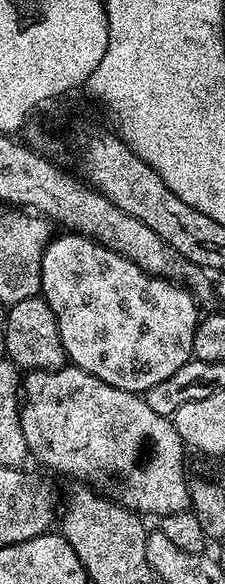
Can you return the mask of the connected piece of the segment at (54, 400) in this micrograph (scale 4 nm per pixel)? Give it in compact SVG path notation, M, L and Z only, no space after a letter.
M66 364L59 370L33 370L22 379L21 382L21 405L19 408L19 419L21 420L21 432L25 432L25 444L27 453L32 459L36 458L43 466L56 470L59 474L68 474L83 484L95 484L95 481L103 478L121 478L122 486L119 492L120 503L143 516L153 514L155 518L163 517L173 512L183 511L190 507L190 483L185 478L185 453L187 448L183 445L180 434L175 428L175 423L170 417L154 412L147 400L140 394L125 392L124 389L115 388L113 385L105 384L84 370L78 370L75 366Z

